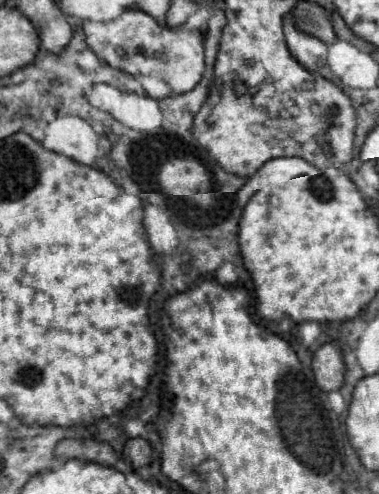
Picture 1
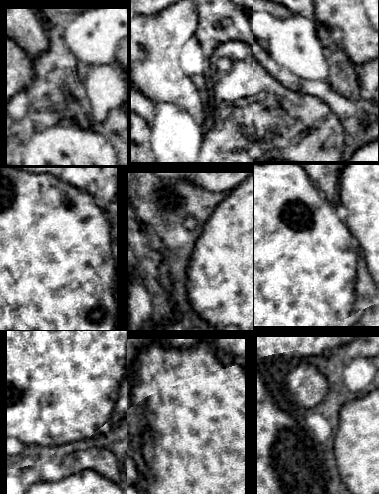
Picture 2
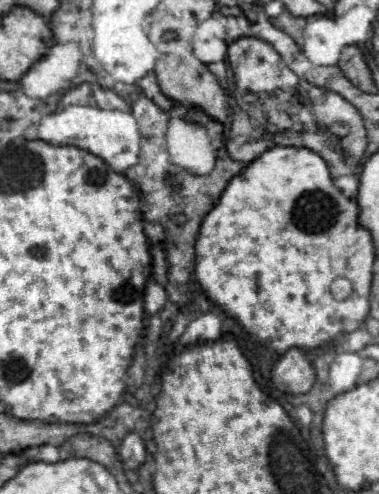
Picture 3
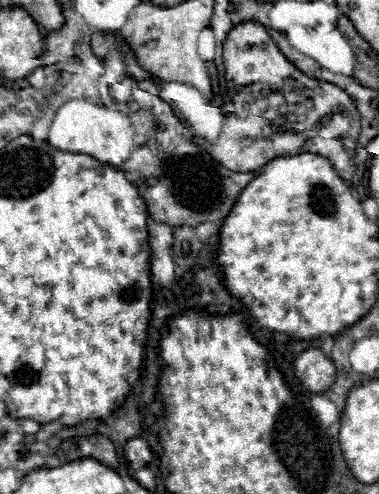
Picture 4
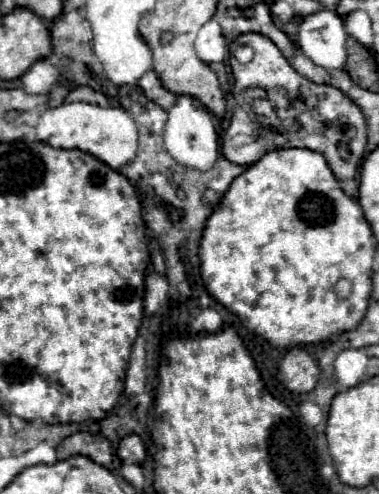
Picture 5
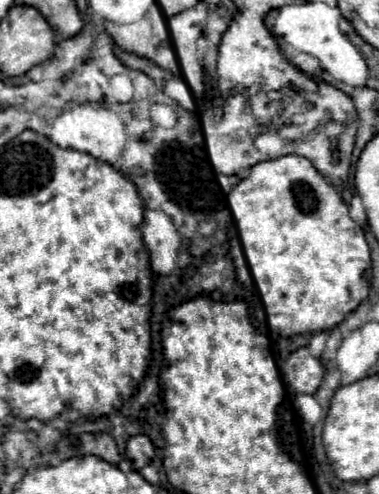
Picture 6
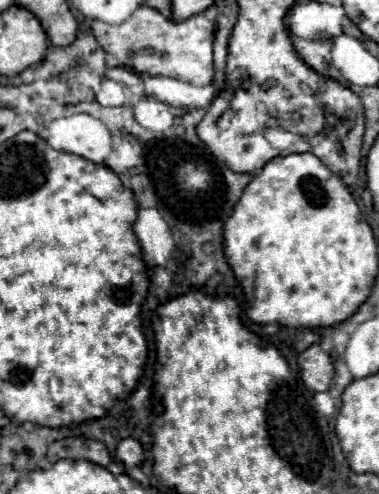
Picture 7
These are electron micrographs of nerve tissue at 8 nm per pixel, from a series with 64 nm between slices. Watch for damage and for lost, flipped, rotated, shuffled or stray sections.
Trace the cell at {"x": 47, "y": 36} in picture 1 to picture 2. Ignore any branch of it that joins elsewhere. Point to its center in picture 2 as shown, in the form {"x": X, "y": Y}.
{"x": 11, "y": 17}

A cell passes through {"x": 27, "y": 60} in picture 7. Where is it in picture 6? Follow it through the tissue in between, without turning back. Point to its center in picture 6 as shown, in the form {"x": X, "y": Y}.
{"x": 24, "y": 39}

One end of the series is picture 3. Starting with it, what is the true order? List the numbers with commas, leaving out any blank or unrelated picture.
3, 5, 2, 4, 6, 7, 1

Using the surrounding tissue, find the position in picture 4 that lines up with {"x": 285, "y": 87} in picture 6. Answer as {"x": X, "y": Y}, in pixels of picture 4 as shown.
{"x": 287, "y": 83}

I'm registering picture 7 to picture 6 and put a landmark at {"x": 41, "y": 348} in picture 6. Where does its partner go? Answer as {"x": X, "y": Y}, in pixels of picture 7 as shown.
{"x": 34, "y": 350}

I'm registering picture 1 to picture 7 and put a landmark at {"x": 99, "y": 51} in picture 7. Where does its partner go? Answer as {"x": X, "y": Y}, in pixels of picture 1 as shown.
{"x": 90, "y": 52}

